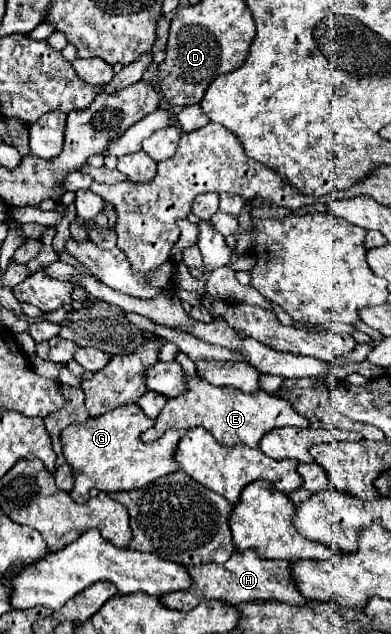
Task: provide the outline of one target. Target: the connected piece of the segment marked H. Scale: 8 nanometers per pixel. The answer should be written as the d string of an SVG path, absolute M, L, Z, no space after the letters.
M237 551L231 555L231 559L227 563L203 563L199 567L191 567L187 569L191 575L191 589L193 591L177 591L171 595L161 595L159 601L165 607L171 609L179 609L179 611L187 611L197 607L203 599L219 599L225 601L229 605L241 605L245 601L283 601L289 605L303 605L307 599L297 591L297 587L291 581L291 573L289 573L291 563L287 561L273 561L273 559L261 559L257 555L257 551L243 551L243 555L239 555Z

